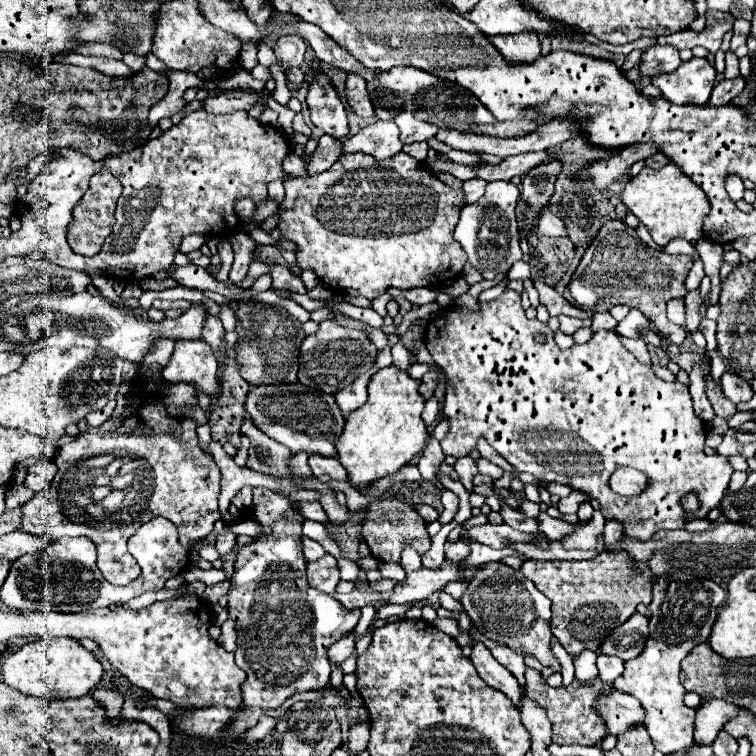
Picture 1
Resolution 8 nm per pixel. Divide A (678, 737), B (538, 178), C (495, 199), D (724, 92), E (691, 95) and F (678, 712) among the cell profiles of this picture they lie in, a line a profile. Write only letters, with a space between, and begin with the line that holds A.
A F
B
C
D
E

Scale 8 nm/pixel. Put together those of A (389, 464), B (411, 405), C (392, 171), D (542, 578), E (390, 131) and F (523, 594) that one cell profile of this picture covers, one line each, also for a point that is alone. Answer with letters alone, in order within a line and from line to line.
A B
C
D
E
F

